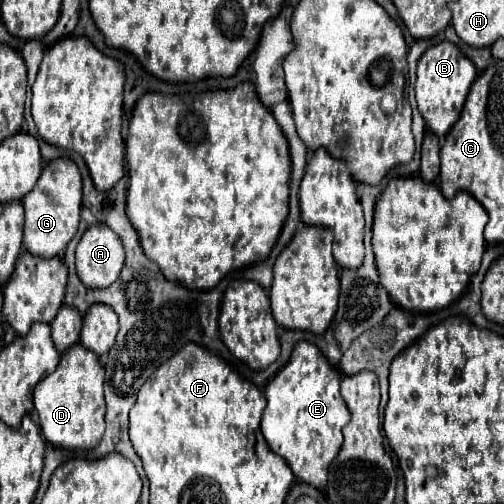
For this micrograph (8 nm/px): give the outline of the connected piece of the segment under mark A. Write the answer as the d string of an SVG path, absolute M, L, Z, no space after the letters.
M103 222L85 230L77 244L77 276L89 288L111 286L125 262L123 242Z

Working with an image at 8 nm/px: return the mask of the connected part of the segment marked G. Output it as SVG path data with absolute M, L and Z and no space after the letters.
M57 158L49 162L37 186L23 198L25 206L25 236L23 248L35 256L53 258L63 256L69 240L75 236L79 228L79 214L81 214L81 174L75 162L69 158Z

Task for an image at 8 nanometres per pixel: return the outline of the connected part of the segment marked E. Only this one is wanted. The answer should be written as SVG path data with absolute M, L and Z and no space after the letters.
M299 342L287 366L265 388L267 408L261 418L261 432L269 448L287 460L293 474L315 488L325 488L327 468L343 444L341 430L351 420L347 404L339 394L339 382L341 374L327 362L321 350L311 342Z

